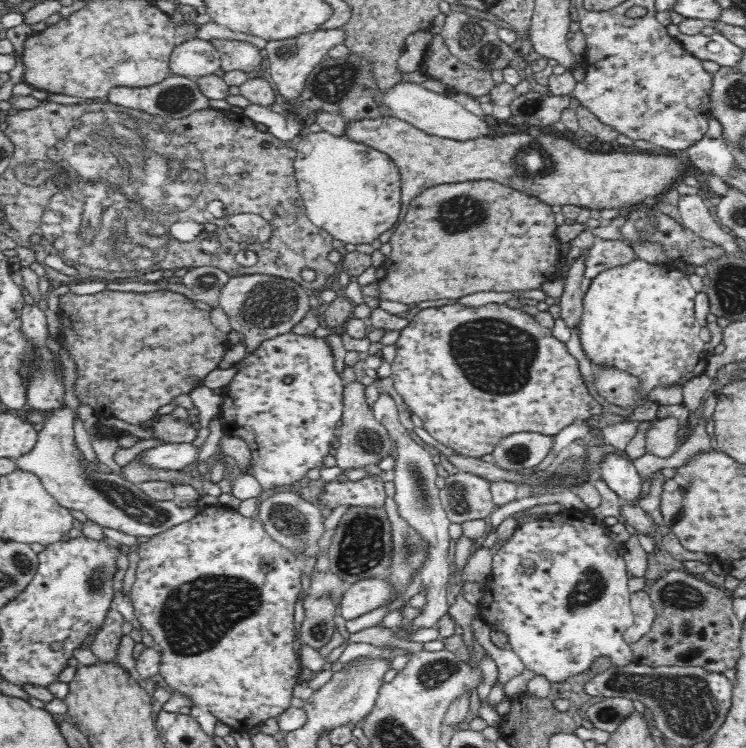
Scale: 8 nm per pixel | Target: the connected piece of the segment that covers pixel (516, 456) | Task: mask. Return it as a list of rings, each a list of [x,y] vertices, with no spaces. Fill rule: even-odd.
[[[518,432],[504,436],[491,454],[495,466],[518,472],[538,466],[548,456],[553,444],[550,436]]]

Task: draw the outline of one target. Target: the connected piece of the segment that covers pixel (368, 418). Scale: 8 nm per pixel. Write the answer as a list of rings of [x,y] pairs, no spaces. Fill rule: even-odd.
[[[354,381],[348,383],[343,390],[342,426],[338,428],[336,438],[337,466],[344,470],[364,468],[368,464],[378,465],[382,458],[394,456],[396,447],[393,439],[384,426],[376,420],[373,411],[366,403],[364,397],[365,387],[362,383]]]

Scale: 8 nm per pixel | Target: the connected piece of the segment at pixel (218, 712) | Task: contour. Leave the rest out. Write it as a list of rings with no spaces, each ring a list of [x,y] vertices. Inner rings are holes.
[[[219,505],[200,509],[199,513],[188,522],[171,526],[168,530],[149,537],[148,542],[139,543],[134,549],[140,556],[140,562],[136,568],[136,579],[129,597],[136,618],[141,622],[141,626],[148,630],[161,653],[159,674],[168,684],[170,691],[187,696],[194,707],[211,712],[218,721],[224,722],[238,731],[247,731],[268,718],[281,715],[287,708],[290,708],[293,698],[292,690],[300,682],[303,668],[301,660],[294,653],[294,604],[297,603],[296,596],[302,590],[303,577],[302,564],[295,554],[276,542],[267,533],[260,520],[244,517],[237,510]]]

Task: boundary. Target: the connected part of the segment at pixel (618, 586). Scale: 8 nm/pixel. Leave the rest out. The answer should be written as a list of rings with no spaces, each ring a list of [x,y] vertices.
[[[558,513],[543,514],[534,520],[518,526],[513,532],[510,540],[504,542],[502,547],[494,554],[493,568],[490,578],[483,583],[484,596],[477,604],[480,617],[493,629],[506,633],[512,646],[512,650],[520,657],[526,670],[532,670],[538,676],[544,676],[550,683],[564,682],[566,678],[580,674],[590,668],[590,664],[598,656],[607,656],[611,664],[615,666],[626,666],[633,662],[633,652],[630,645],[623,638],[626,629],[634,622],[635,616],[631,609],[631,593],[628,591],[627,565],[624,559],[623,546],[610,538],[609,529],[590,513],[584,513],[582,524],[576,520],[562,520]]]

